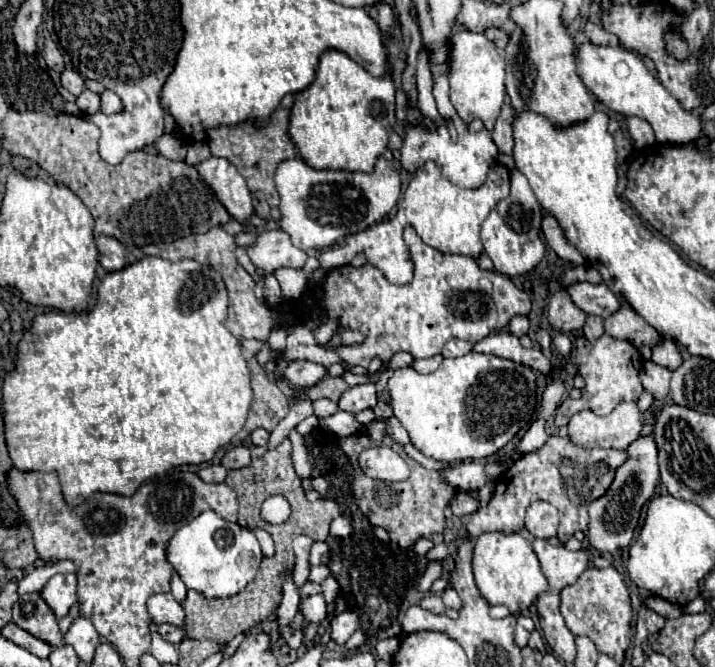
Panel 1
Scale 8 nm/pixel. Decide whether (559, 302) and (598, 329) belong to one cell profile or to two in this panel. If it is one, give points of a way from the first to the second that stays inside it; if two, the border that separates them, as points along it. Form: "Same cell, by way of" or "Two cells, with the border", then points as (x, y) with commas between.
Two cells, with the border (581, 334), (581, 331), (584, 329), (584, 326), (586, 325), (588, 315)

